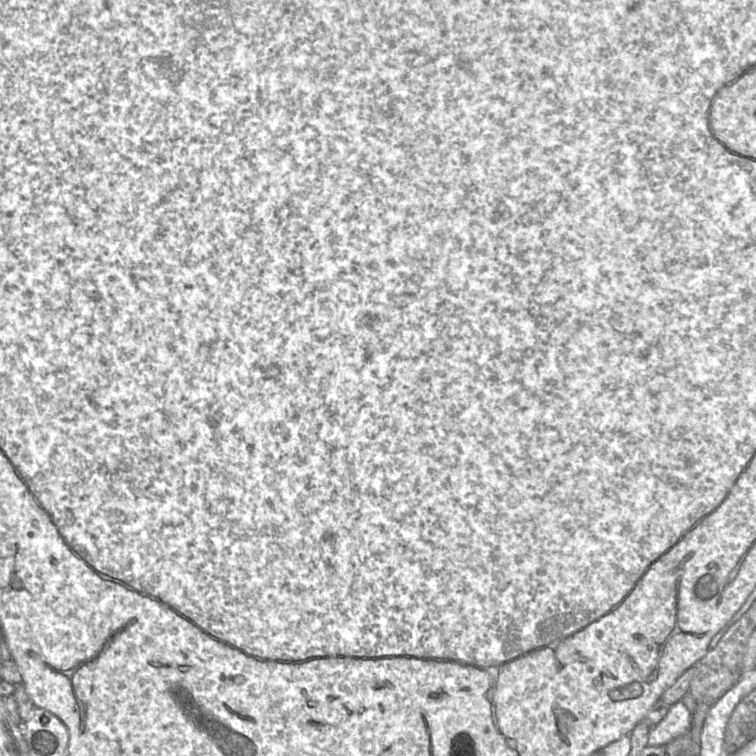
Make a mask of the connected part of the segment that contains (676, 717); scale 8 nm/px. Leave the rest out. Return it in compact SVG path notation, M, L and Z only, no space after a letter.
M683 702L671 705L664 718L650 727L648 746L663 746L672 740L688 734L692 726L693 713Z

